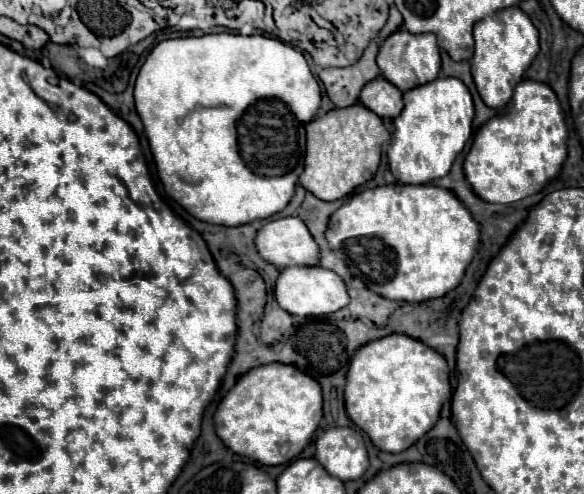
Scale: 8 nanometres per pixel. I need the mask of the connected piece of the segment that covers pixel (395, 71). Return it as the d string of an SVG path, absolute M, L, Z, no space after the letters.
M398 28L380 44L378 68L382 70L382 76L402 92L434 80L440 74L440 50L434 34L412 34L406 28Z

